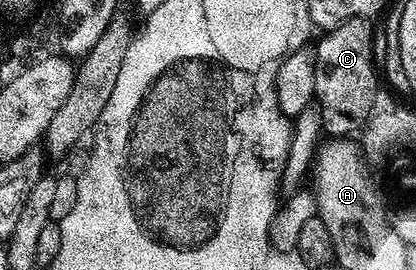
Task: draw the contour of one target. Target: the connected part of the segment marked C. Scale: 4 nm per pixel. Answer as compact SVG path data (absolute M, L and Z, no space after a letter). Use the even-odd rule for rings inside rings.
M365 16L345 20L343 24L337 24L335 28L319 35L322 37L319 38L318 45L313 45L316 74L314 99L322 116L322 131L327 137L346 138L349 137L346 136L349 132L357 133L365 125L366 119L372 115L374 102L379 99L380 76L376 71L376 32L375 29L374 32L370 29L370 24L371 21Z

